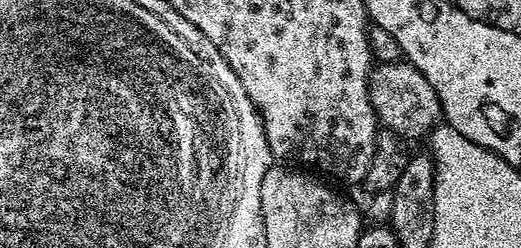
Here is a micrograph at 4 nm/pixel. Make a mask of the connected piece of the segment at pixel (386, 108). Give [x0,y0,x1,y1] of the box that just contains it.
[369,61,442,141]

